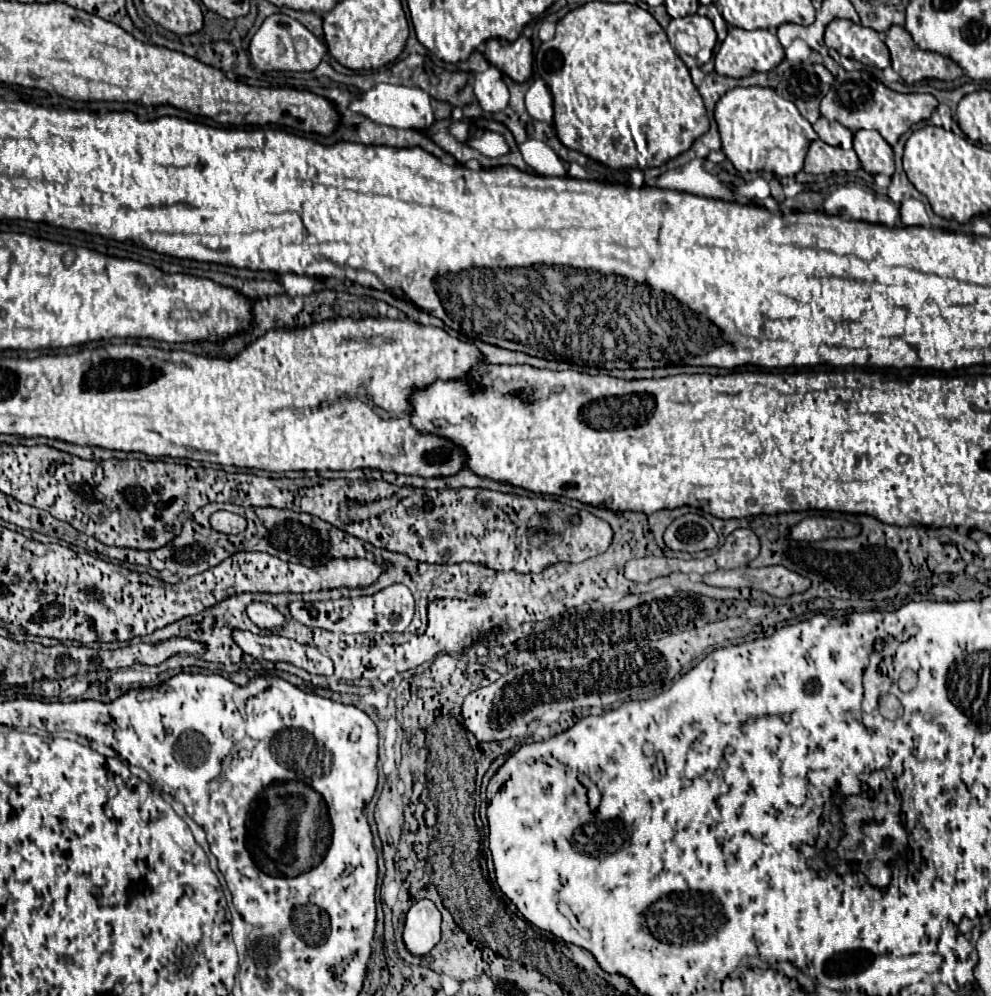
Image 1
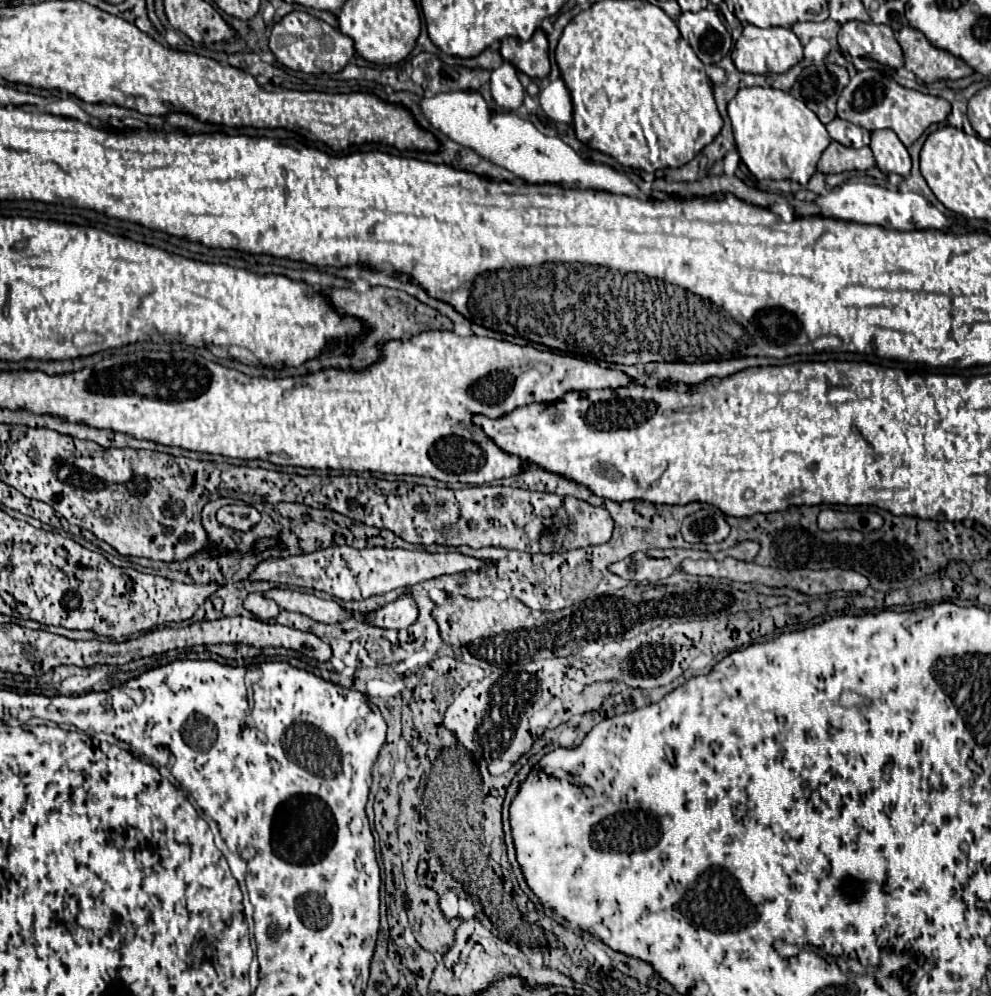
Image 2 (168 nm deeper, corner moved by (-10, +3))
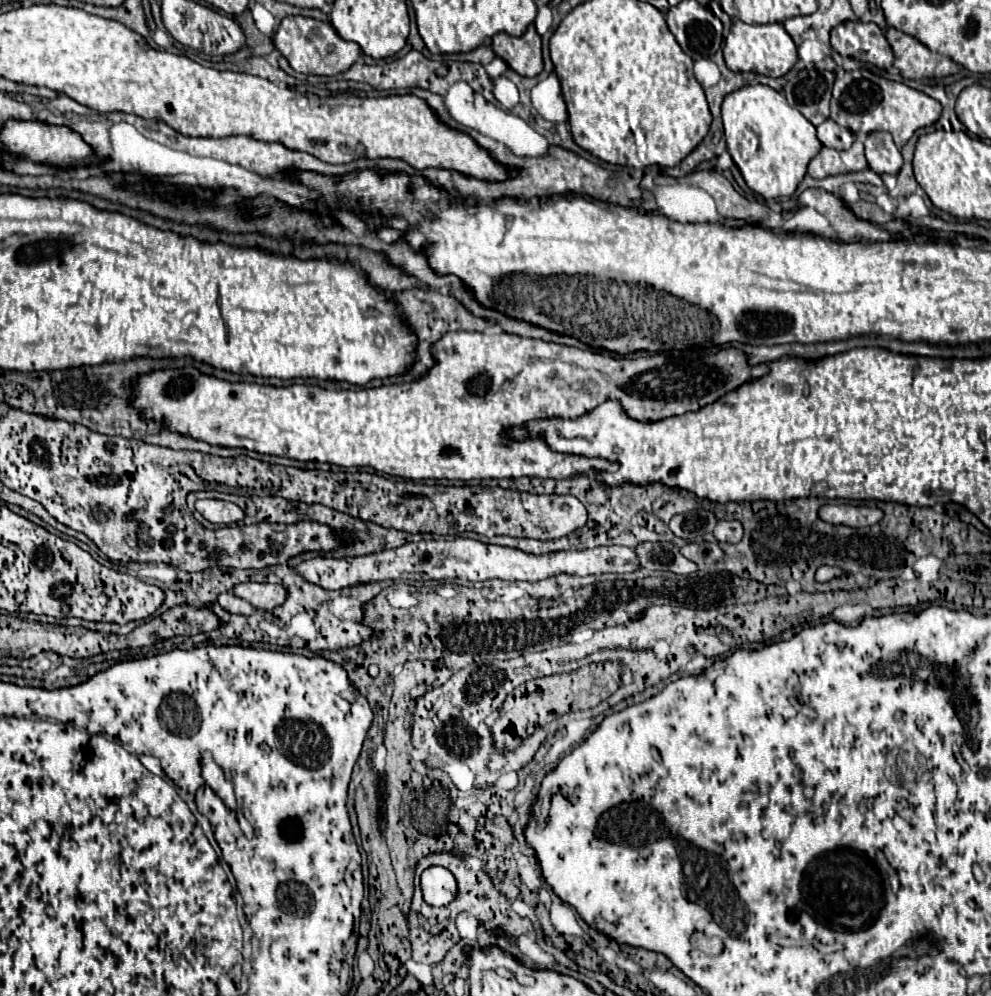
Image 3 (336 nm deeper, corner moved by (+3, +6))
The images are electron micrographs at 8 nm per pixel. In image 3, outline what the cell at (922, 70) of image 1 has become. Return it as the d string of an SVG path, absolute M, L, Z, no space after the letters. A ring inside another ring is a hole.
M896 28L886 30L886 38L894 50L894 66L904 78L944 78L960 71L960 66L946 56L934 54L914 36L908 36Z

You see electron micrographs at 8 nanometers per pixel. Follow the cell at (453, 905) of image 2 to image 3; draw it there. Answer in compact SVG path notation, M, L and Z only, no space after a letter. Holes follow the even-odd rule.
M442 866L426 868L420 876L420 886L422 886L422 898L430 906L446 906L454 900L458 892L454 874Z

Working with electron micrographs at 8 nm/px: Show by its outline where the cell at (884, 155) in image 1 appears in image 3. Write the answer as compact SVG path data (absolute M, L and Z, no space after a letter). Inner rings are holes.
M872 132L866 140L866 160L876 174L898 176L902 168L902 154L888 132Z

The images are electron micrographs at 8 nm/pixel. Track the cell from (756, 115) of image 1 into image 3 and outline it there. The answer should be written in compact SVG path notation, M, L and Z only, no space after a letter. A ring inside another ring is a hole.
M764 84L744 86L728 94L722 102L722 120L732 160L740 168L746 184L766 200L794 194L806 176L808 162L822 148L814 124L792 108L780 92Z

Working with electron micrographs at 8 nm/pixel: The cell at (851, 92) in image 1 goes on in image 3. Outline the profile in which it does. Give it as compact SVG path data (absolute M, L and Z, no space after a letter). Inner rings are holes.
M852 70L844 72L836 78L830 102L830 118L852 130L854 134L870 134L876 130L886 130L894 136L898 148L902 148L918 128L930 126L940 118L942 106L938 100L930 98L928 94L914 90L900 82L884 80L870 70Z

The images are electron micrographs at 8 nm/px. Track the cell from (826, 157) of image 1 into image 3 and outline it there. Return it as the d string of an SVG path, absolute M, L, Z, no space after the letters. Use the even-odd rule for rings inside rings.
M854 142L850 150L832 150L822 148L808 164L808 174L812 178L826 178L846 172L858 172L868 166L864 156L864 144Z

